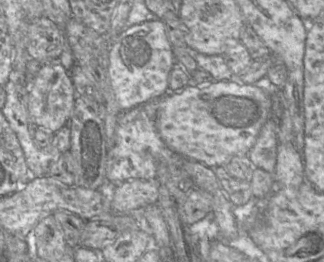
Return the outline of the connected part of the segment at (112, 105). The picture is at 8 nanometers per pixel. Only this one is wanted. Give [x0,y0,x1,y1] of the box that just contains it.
[103,18,177,151]

